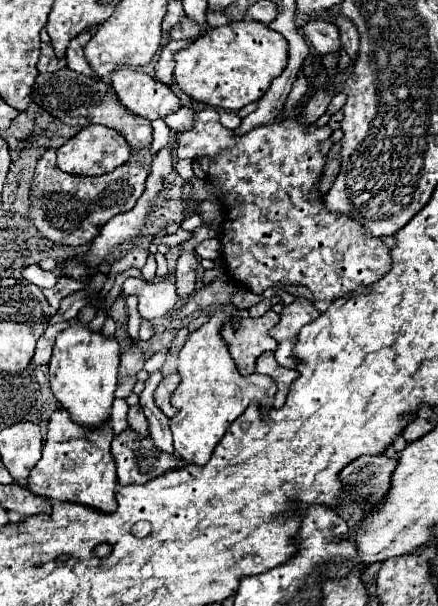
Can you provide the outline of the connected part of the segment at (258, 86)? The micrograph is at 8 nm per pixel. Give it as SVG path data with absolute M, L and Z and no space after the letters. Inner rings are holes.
M255 20L231 22L227 26L209 28L203 36L179 50L175 56L177 86L203 104L223 110L241 110L257 102L271 86L271 82L287 66L287 42L281 34L269 30Z

